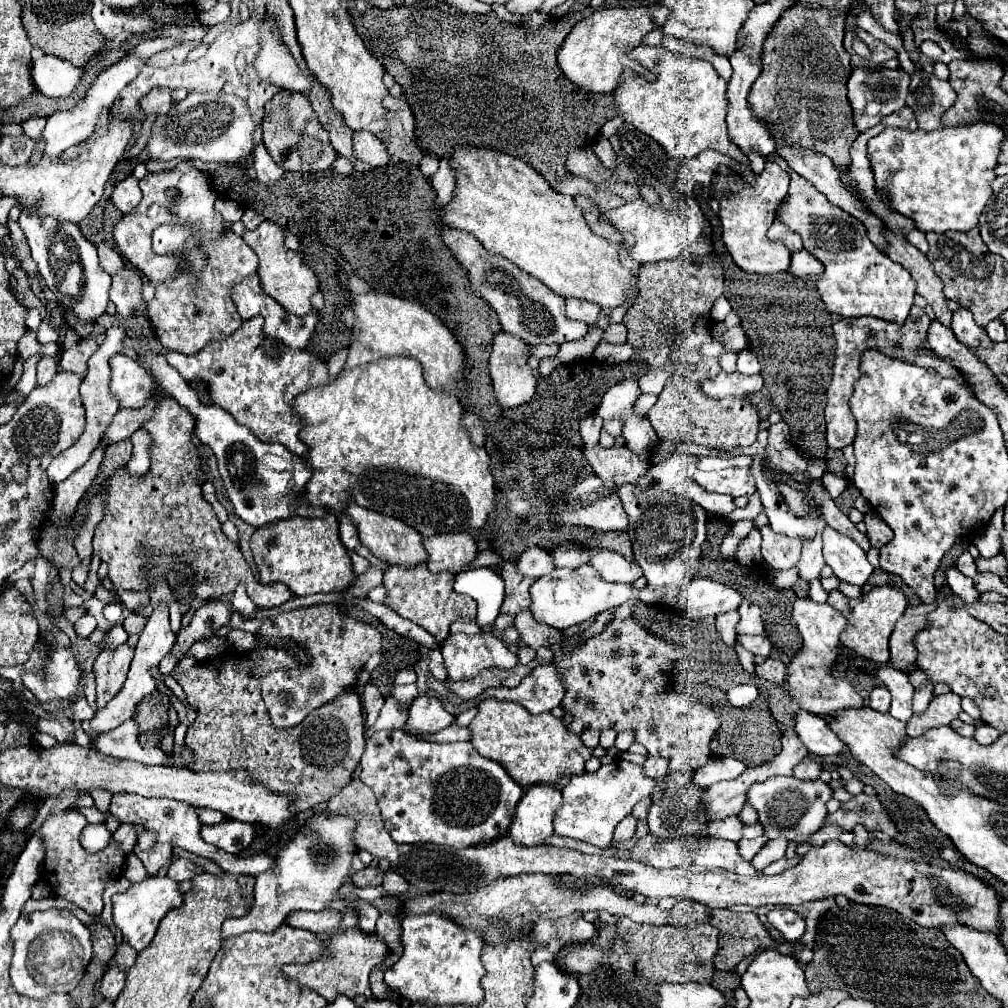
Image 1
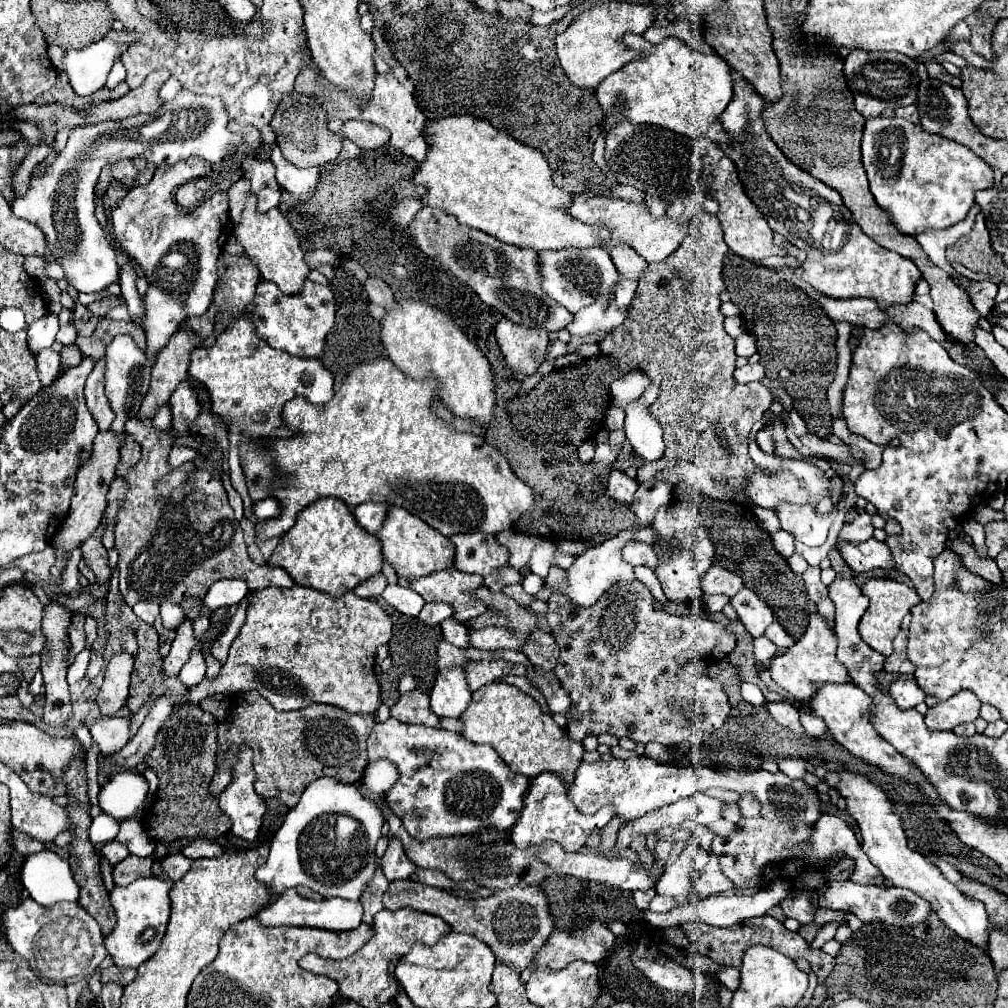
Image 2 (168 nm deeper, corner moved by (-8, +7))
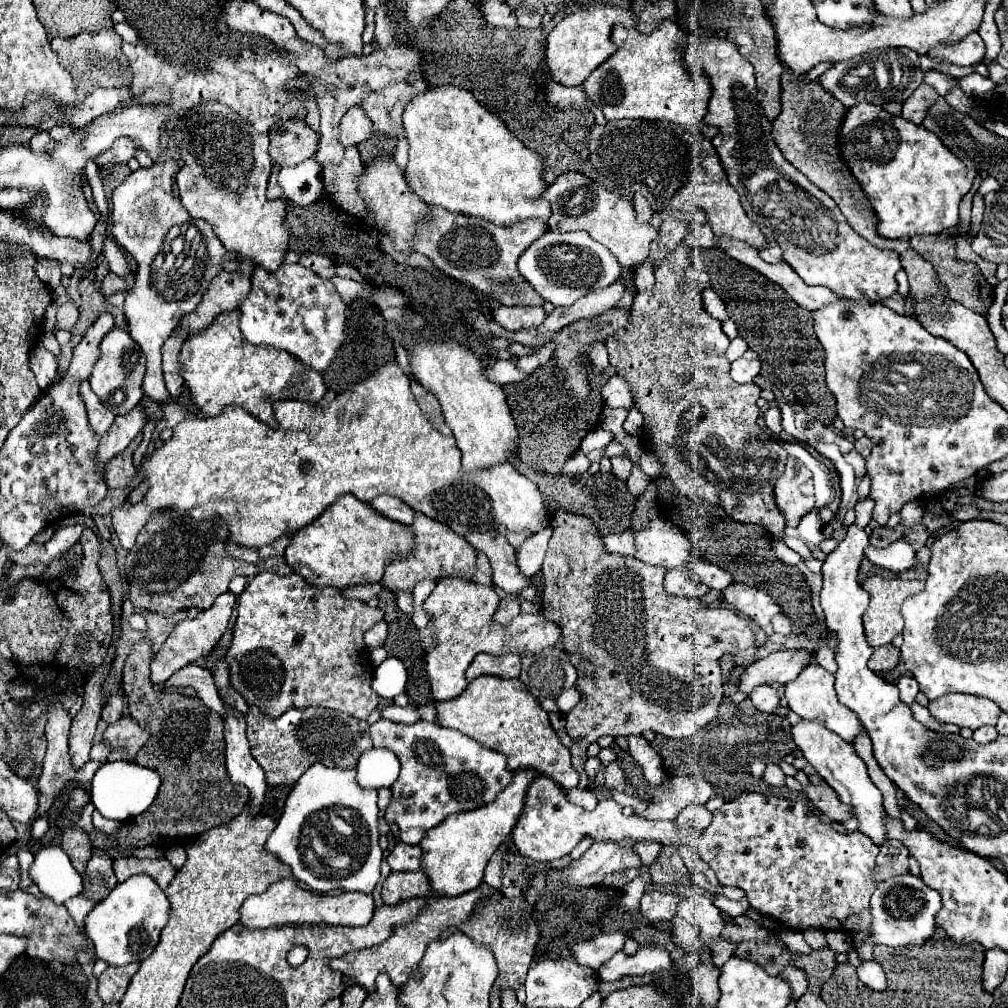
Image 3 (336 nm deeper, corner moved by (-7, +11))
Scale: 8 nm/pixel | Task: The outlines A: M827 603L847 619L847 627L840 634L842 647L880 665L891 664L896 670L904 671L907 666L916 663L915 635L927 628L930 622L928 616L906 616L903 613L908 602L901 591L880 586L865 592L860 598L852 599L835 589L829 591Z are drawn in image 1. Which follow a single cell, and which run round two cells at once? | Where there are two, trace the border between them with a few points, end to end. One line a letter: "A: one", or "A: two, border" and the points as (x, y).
A: two, border (903, 613), (894, 623), (888, 639), (890, 663)

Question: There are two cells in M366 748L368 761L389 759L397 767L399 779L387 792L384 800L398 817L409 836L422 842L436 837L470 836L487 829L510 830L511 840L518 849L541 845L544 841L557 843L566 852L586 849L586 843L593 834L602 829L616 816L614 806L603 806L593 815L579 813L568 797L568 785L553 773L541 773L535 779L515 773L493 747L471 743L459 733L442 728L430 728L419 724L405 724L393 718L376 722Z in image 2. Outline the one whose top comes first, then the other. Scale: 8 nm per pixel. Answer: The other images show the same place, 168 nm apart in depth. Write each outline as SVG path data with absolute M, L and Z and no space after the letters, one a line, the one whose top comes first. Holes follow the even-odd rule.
M393 718L376 722L366 748L368 761L389 759L397 767L399 779L387 792L384 800L398 817L409 836L422 842L436 837L470 836L487 829L510 830L521 816L524 799L529 789L530 779L515 773L493 747L471 743L459 733L442 728L430 728L419 724L405 724Z
M541 773L530 780L521 816L513 828L510 828L510 842L518 849L528 849L530 846L541 845L544 841L552 841L566 852L577 852L586 849L589 838L601 833L614 816L614 806L603 806L593 815L579 813L569 800L568 785L553 773Z

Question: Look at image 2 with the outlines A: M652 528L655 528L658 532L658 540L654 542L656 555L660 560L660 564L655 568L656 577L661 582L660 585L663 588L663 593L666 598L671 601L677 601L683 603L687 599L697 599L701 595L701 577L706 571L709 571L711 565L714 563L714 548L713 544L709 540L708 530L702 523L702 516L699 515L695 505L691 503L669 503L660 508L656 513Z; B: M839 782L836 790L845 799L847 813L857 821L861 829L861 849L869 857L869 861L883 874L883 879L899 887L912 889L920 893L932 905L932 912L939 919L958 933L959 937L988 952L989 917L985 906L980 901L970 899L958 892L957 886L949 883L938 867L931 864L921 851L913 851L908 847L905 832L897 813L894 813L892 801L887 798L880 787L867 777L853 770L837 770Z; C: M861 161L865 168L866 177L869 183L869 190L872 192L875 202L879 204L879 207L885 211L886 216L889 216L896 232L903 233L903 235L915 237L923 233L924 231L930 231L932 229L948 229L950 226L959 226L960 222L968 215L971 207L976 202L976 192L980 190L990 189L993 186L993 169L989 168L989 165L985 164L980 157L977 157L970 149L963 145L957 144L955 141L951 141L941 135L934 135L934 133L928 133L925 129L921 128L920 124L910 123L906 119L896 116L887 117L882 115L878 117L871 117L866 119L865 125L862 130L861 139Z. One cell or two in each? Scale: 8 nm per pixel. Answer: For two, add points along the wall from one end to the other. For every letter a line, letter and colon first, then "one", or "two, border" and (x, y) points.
A: one
B: one
C: one

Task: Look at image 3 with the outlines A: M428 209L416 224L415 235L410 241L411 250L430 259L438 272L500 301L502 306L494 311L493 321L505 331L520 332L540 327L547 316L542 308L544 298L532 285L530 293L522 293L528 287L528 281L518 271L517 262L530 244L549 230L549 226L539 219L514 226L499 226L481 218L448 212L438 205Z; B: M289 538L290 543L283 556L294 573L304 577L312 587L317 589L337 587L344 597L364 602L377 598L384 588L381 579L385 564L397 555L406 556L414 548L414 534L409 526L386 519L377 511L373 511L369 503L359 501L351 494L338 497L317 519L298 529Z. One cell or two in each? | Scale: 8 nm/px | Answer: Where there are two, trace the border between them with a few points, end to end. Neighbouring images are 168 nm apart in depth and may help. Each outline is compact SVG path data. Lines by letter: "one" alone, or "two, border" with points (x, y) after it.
A: two, border (502, 306), (515, 305), (541, 308)
B: two, border (380, 582), (351, 585), (341, 590)

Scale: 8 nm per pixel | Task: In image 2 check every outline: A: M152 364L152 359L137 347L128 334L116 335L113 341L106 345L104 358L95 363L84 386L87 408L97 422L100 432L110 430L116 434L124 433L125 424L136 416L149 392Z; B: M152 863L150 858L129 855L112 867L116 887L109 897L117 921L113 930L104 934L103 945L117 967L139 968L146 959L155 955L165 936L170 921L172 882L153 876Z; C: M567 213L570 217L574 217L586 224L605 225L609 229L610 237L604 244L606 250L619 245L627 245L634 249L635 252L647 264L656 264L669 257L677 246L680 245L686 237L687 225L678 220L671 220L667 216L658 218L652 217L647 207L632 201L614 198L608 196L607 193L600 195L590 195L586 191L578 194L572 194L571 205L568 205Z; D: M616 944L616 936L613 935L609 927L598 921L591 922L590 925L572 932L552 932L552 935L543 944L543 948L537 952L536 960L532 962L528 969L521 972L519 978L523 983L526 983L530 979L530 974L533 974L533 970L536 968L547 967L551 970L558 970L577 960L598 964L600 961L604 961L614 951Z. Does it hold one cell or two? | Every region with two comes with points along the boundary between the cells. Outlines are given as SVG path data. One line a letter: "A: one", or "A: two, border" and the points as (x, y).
A: two, border (104, 358), (103, 392), (114, 412), (114, 418), (109, 426), (110, 429)
B: two, border (152, 876), (141, 876), (129, 884), (116, 886)
C: one
D: one

